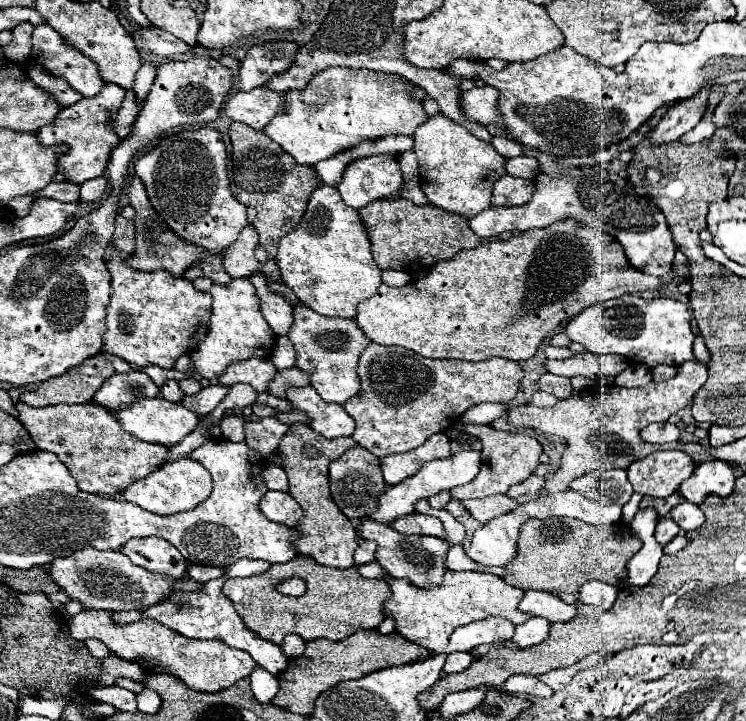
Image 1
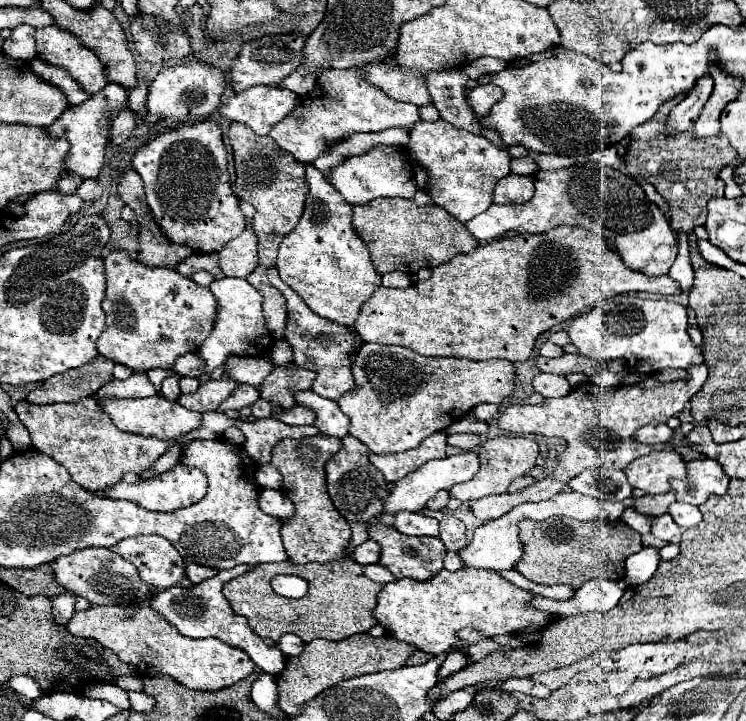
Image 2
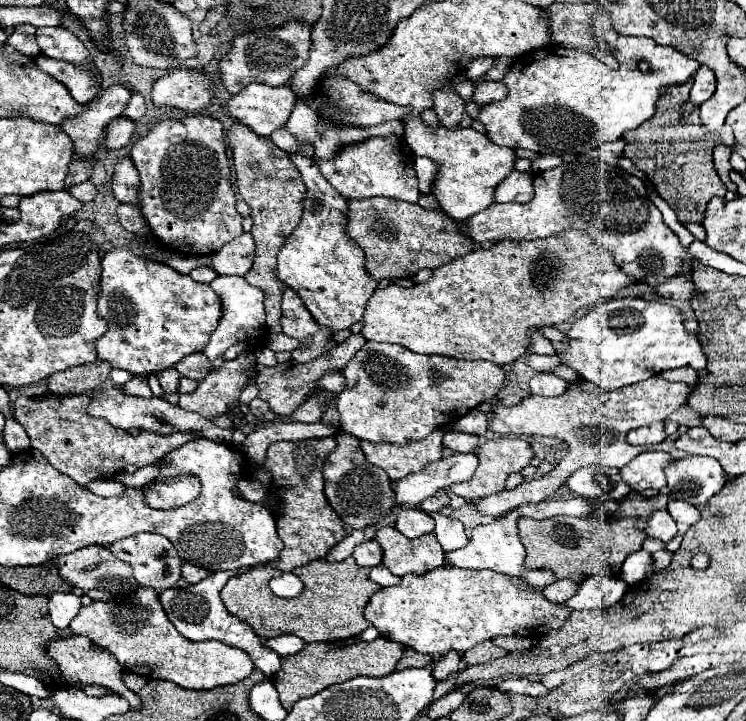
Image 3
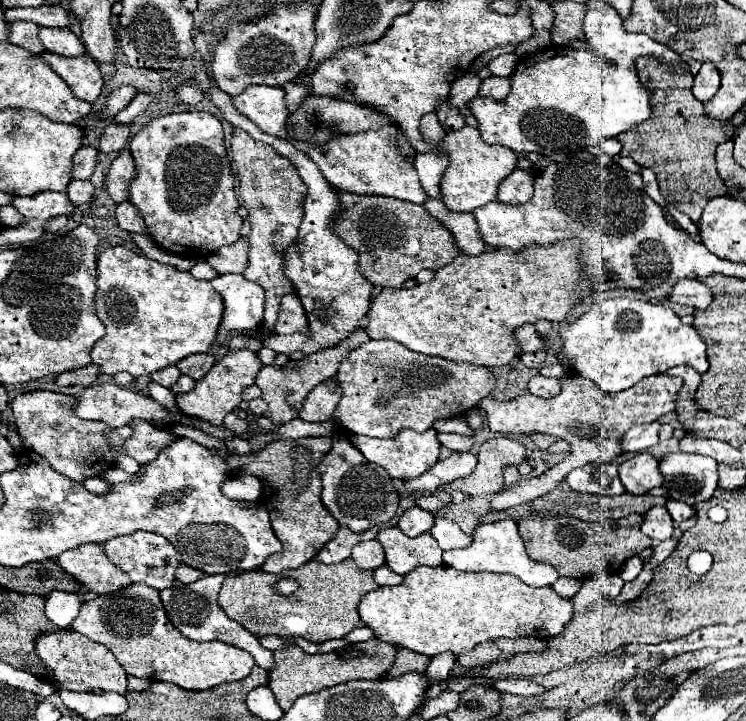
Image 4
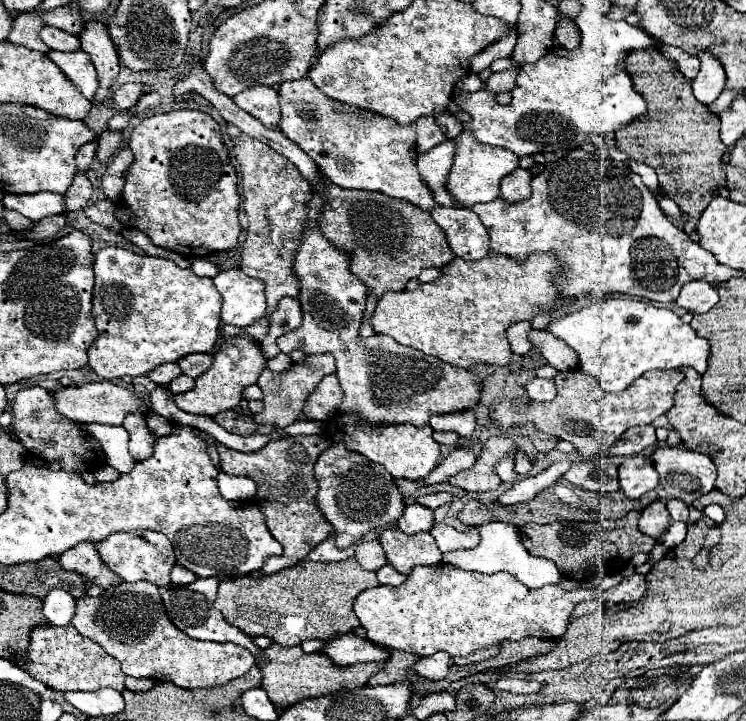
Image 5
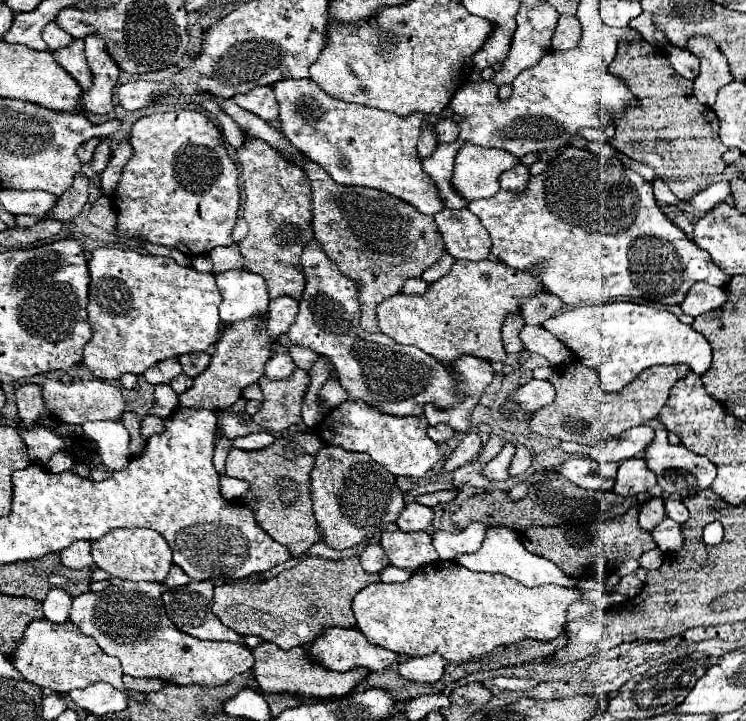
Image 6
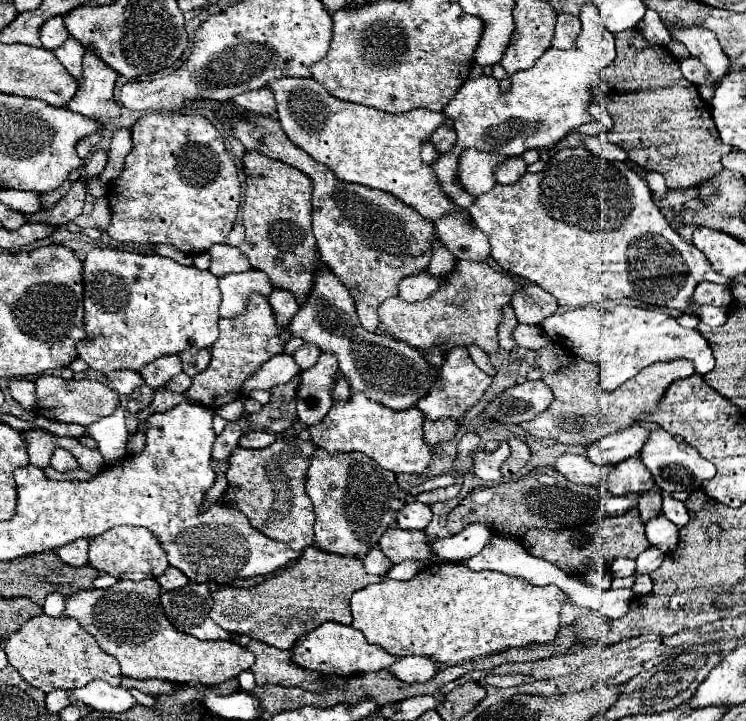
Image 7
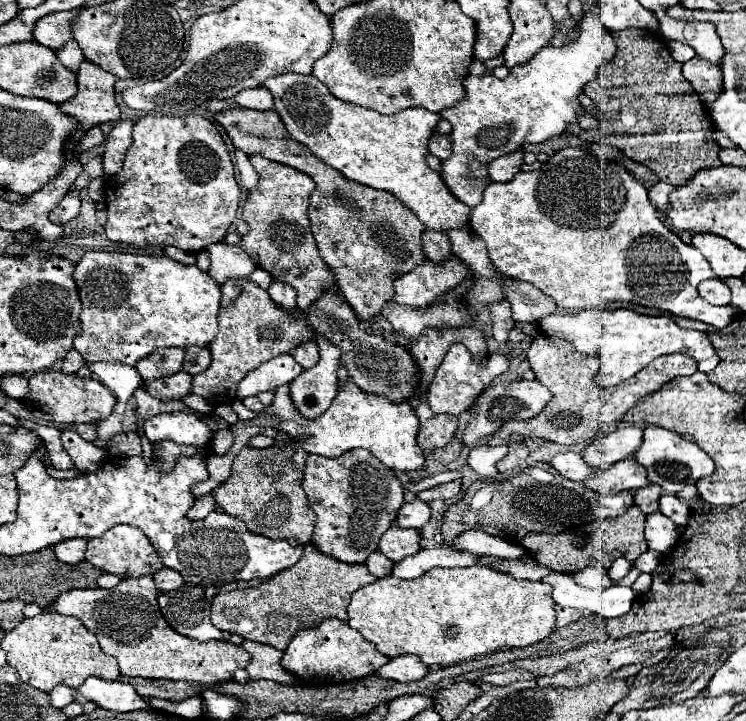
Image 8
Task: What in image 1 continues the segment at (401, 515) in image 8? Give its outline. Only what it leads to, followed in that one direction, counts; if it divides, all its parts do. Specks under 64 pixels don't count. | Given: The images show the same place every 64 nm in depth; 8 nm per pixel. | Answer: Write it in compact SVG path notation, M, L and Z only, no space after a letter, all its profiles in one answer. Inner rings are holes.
M408 514L402 516L400 520L396 520L392 524L400 534L418 534L418 536L438 536L438 538L446 538L446 530L444 524L434 518L434 516L426 516L426 514Z

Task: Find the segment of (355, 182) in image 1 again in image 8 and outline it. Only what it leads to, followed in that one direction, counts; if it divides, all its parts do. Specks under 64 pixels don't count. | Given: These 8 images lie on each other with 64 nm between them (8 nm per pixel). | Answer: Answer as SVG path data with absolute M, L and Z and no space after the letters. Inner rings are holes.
M284 74L268 78L264 86L274 96L274 110L280 114L288 134L310 148L310 152L336 168L344 178L370 188L392 192L406 204L430 230L466 226L470 208L458 202L442 178L426 164L428 138L440 122L440 116L426 108L410 108L392 116L362 108L334 98L328 88L312 74Z

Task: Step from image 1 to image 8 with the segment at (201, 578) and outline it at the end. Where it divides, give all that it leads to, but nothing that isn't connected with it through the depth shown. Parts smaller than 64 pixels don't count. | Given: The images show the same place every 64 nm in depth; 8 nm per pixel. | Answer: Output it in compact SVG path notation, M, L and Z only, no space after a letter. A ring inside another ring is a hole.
M162 568L160 572L156 572L154 582L156 582L158 592L170 592L170 590L176 590L176 588L180 588L184 584L180 572L176 572L172 568Z

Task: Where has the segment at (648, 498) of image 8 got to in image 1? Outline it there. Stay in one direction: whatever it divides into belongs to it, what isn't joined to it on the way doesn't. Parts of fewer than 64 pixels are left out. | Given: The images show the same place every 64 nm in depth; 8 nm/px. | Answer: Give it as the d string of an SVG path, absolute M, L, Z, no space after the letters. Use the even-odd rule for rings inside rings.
M662 518L660 522L658 522L658 526L656 526L656 540L664 546L664 544L668 544L676 534L680 532L680 528L678 528L678 524L672 520L672 518Z

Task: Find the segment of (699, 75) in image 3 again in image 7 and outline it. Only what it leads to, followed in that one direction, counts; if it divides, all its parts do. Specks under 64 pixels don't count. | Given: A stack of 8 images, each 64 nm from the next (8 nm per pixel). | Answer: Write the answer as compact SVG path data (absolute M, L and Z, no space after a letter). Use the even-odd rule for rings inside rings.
M690 28L690 30L676 30L674 32L676 40L680 40L688 52L696 58L700 58L700 62L706 66L708 70L708 84L700 84L698 94L700 98L708 104L714 96L716 86L728 76L728 56L722 52L716 34L712 34L710 30L704 28Z

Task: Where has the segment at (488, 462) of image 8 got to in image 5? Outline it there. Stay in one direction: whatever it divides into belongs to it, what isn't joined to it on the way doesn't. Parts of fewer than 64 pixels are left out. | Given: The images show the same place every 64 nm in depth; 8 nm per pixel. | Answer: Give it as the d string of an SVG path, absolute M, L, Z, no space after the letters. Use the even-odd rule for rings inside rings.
M506 456L506 460L500 460L500 464L496 466L498 476L502 478L502 482L516 482L518 474L514 472L514 458Z

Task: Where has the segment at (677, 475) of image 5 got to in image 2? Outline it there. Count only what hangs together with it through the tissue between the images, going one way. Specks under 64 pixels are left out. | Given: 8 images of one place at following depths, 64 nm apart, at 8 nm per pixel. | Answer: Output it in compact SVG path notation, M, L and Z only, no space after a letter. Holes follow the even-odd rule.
M702 458L688 462L688 476L684 480L672 480L672 490L680 502L704 504L712 494L728 492L730 476L718 460Z

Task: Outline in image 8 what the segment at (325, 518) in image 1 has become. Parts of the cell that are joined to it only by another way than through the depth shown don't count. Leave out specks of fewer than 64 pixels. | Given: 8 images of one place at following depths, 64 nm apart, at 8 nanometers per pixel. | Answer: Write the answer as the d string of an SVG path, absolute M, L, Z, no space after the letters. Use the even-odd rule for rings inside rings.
M296 438L280 440L264 450L246 446L234 458L230 478L212 492L214 500L224 512L242 518L252 532L272 540L286 540L292 546L304 546L314 532L314 514L302 490L306 458L308 452Z

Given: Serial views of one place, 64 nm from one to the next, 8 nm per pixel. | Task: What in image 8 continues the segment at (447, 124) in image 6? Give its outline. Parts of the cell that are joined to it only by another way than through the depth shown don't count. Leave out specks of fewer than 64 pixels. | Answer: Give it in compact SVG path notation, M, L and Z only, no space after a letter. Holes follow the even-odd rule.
M434 134L434 136L430 138L428 150L430 150L434 156L438 156L440 160L446 160L446 158L450 156L450 152L452 152L452 140L450 140L450 136L448 136L448 134Z

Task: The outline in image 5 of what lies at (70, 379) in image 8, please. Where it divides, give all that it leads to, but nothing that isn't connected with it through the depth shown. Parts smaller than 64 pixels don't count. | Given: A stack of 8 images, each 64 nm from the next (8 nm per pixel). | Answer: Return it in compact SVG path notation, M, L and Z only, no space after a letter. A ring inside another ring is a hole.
M100 380L100 382L88 382L84 386L78 388L60 388L56 392L52 392L54 400L56 400L56 408L60 410L60 414L68 416L70 420L82 422L82 424L90 424L90 422L98 422L98 424L110 424L110 426L120 426L122 420L132 414L132 412L142 412L142 414L152 414L152 408L148 404L144 404L140 398L134 396L134 392L126 390L124 386L118 386L114 382L108 380Z

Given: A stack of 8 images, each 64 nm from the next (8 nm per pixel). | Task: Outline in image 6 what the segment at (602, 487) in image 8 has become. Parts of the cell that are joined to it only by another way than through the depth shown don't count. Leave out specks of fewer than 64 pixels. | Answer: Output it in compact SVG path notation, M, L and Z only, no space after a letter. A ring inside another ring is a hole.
M628 458L620 462L616 488L614 492L620 496L638 496L656 486L656 474L646 466L644 458Z

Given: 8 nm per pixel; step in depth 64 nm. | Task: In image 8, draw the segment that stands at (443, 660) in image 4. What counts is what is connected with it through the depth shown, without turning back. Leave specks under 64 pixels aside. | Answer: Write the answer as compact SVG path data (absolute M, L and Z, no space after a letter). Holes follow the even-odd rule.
M398 656L392 658L386 666L382 666L376 674L396 682L412 682L412 680L422 680L428 672L430 668L416 656Z

